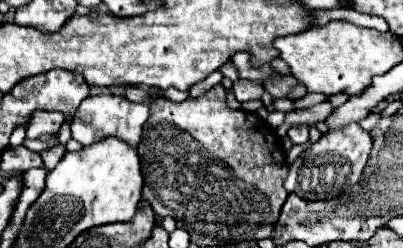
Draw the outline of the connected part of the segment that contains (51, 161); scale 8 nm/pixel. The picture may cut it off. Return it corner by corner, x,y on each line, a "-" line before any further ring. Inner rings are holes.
56,145
56,147
52,147
52,149
48,149
48,151
42,151
40,153
40,157
42,157
42,161
44,161
44,167
50,171
60,159
62,159
62,155
66,153
66,149
64,149
64,145

